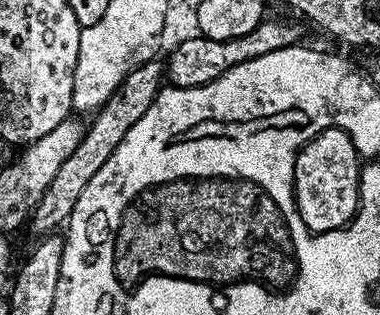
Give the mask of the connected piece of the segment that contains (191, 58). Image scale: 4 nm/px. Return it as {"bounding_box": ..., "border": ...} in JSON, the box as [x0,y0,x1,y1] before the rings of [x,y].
{"bounding_box":[163,17,302,88],"border":[[[266,17],[247,36],[235,36],[235,40],[211,40],[194,36],[185,38],[169,54],[169,63],[163,66],[169,86],[179,88],[195,88],[223,76],[231,68],[243,64],[247,60],[255,60],[259,56],[267,56],[267,52],[279,52],[288,46],[298,45],[302,41],[301,30],[293,22],[284,22],[281,18]]]}

